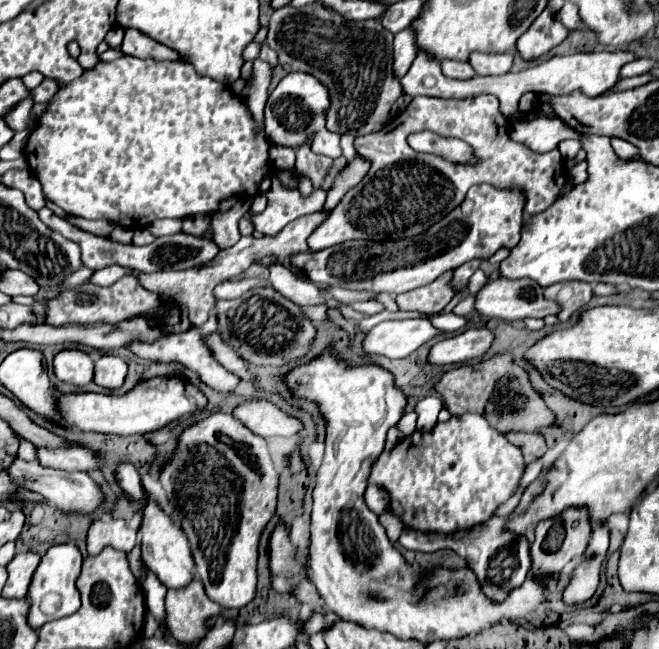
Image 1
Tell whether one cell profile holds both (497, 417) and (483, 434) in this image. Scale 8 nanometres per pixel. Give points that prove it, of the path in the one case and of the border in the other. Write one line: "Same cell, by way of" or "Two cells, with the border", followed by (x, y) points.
Two cells, with the border (451, 416), (460, 417), (465, 413), (483, 414), (492, 428), (495, 428), (500, 434), (506, 435), (510, 444), (520, 448), (525, 465), (527, 465)

